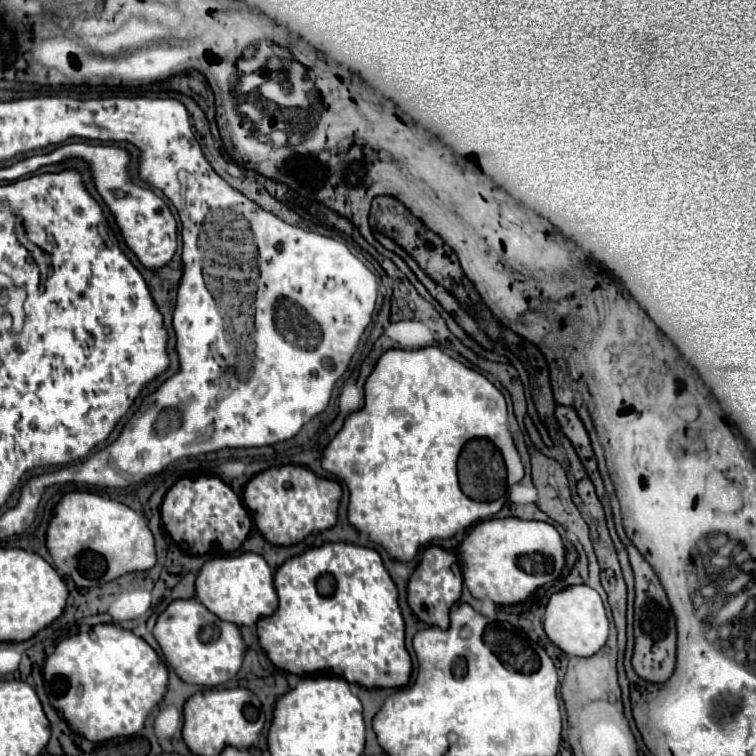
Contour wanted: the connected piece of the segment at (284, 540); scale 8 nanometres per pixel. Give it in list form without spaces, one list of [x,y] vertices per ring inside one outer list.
[[[283,465],[271,467],[255,475],[245,491],[243,503],[249,509],[257,529],[273,545],[295,545],[315,531],[331,529],[337,523],[337,509],[341,501],[341,485],[313,475],[307,467],[301,465]]]

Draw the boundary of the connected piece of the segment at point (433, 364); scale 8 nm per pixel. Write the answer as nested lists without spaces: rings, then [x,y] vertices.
[[[425,347],[417,351],[403,351],[403,349],[389,349],[377,361],[373,373],[365,383],[365,407],[361,411],[351,413],[345,419],[343,429],[333,437],[333,441],[323,451],[323,469],[341,477],[349,487],[349,523],[365,533],[373,543],[379,543],[393,559],[397,561],[413,561],[417,553],[431,543],[433,539],[449,539],[459,531],[465,531],[477,521],[493,517],[505,503],[507,503],[507,475],[505,475],[505,461],[511,461],[513,467],[521,467],[521,459],[513,437],[507,427],[507,403],[503,393],[481,373],[465,367],[463,363],[455,361],[447,353],[437,347]]]

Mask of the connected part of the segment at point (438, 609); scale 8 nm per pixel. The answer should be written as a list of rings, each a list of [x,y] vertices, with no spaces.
[[[435,545],[427,547],[423,551],[421,563],[417,565],[417,569],[413,571],[413,575],[409,579],[409,605],[411,605],[413,613],[427,625],[447,629],[449,627],[449,609],[453,607],[453,603],[459,601],[461,587],[463,587],[463,577],[461,577],[457,557]]]

